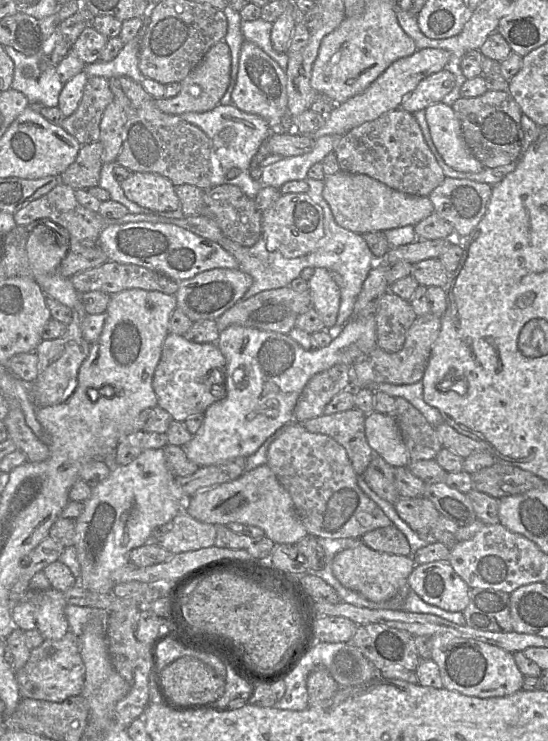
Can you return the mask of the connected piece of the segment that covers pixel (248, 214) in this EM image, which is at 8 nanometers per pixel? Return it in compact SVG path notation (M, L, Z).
M221 184L205 190L202 215L211 217L230 240L253 246L262 235L262 213L238 186Z

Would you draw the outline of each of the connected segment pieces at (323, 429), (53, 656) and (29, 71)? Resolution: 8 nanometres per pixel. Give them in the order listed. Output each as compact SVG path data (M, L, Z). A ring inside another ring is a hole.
M354 407L344 412L321 415L306 420L302 425L310 433L324 434L334 439L347 453L357 475L369 465L373 450L365 436L366 415Z
M68 631L62 639L45 639L39 647L31 650L26 664L15 673L20 698L62 702L81 694L85 667L80 656L77 637Z
M4 46L4 50L14 62L14 76L11 88L23 93L32 107L57 107L64 84L57 75L57 66L41 71L41 62L46 60L42 49L34 56L26 56L11 46Z

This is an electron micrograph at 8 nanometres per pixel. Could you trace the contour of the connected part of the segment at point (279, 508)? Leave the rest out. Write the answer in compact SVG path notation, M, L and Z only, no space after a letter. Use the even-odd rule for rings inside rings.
M267 464L245 472L233 481L197 492L185 501L184 509L192 518L207 524L236 522L256 526L275 544L295 544L308 535L289 493Z

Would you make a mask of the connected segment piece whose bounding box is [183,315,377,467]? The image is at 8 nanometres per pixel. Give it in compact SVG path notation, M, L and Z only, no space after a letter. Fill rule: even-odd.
M375 315L352 316L341 329L335 330L334 338L328 346L312 351L305 350L288 334L239 325L231 325L221 331L217 345L226 360L226 396L206 409L202 425L183 446L187 458L199 467L220 464L237 457L247 458L269 436L294 421L295 405L311 377L337 364L351 366L377 347L376 320Z

